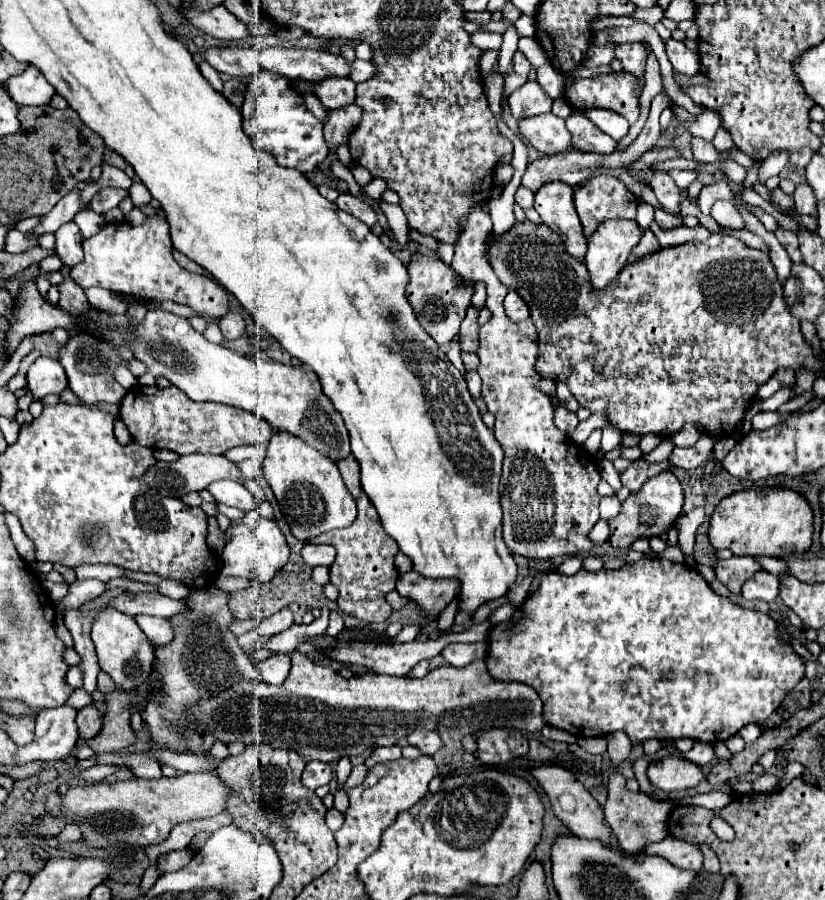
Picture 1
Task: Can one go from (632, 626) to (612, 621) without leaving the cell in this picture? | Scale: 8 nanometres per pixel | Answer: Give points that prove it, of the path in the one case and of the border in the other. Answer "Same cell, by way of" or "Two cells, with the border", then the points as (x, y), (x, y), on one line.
Same cell, by way of (631, 630)

